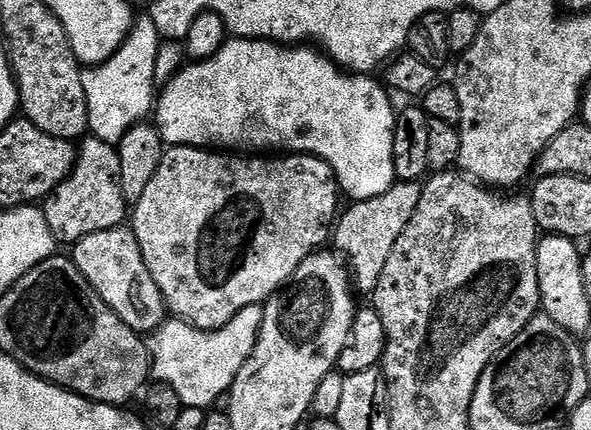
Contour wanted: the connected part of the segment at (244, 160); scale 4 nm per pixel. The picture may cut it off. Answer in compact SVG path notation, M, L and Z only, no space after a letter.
M177 145L168 148L161 159L161 167L157 167L157 175L145 187L139 202L133 207L129 217L130 228L135 230L137 243L141 247L141 255L145 259L145 267L149 267L149 275L153 275L153 283L161 291L161 295L167 300L167 308L180 321L186 321L195 329L221 329L245 307L263 305L271 300L287 282L294 277L297 267L306 257L322 250L323 245L328 244L333 233L333 226L340 212L341 190L339 180L334 171L320 157L306 155L228 155L223 151L210 149L197 149L193 145Z

